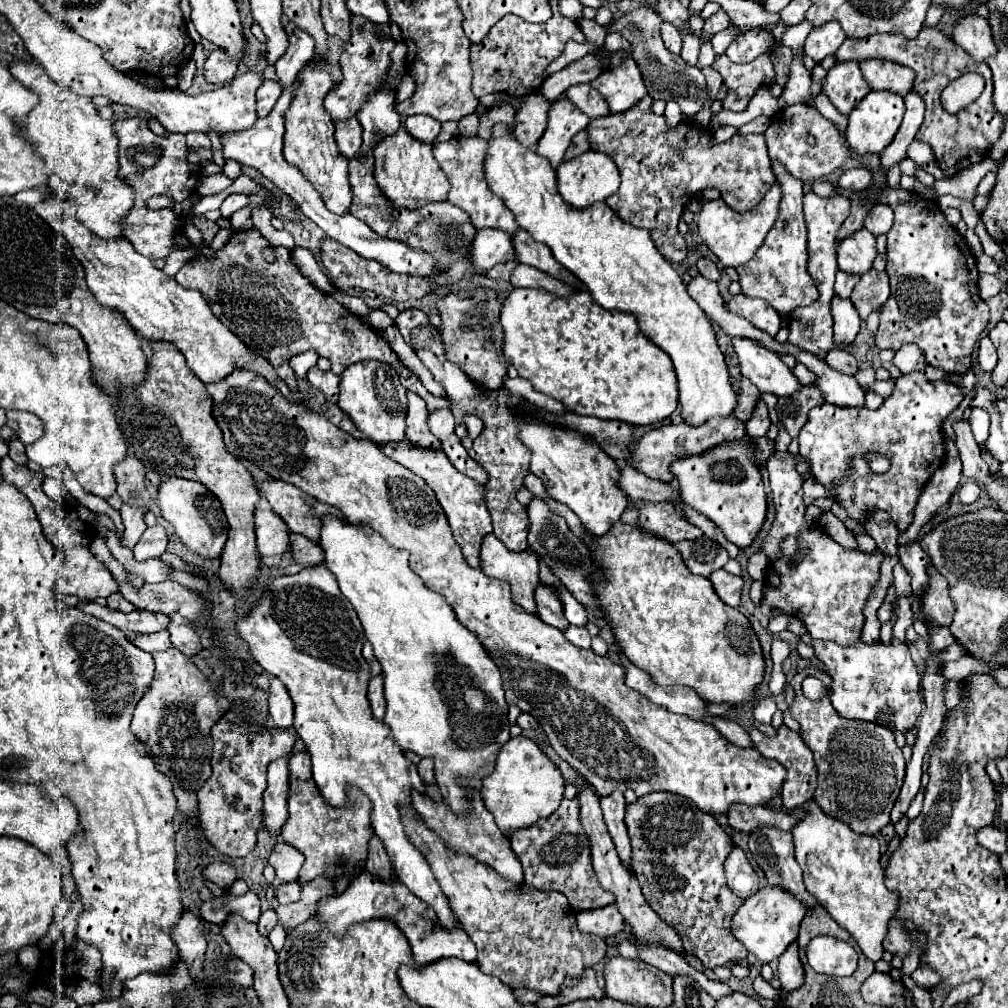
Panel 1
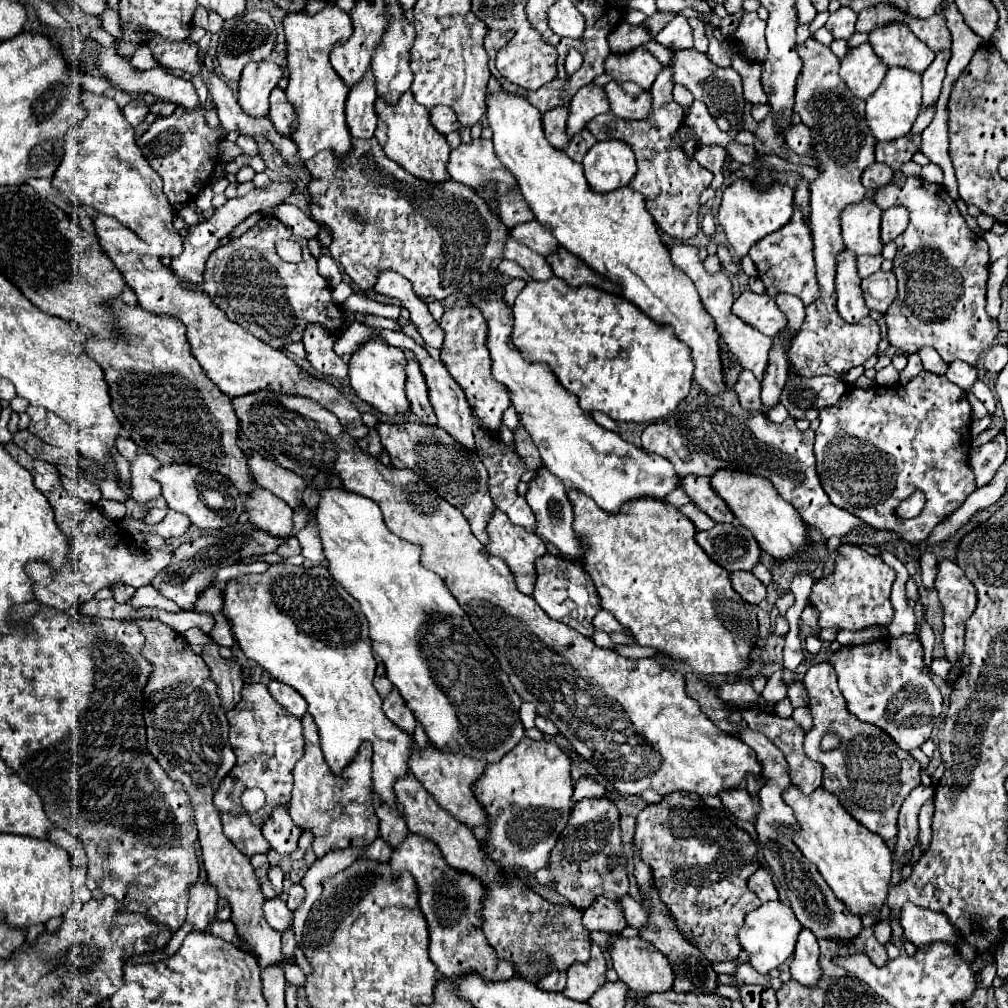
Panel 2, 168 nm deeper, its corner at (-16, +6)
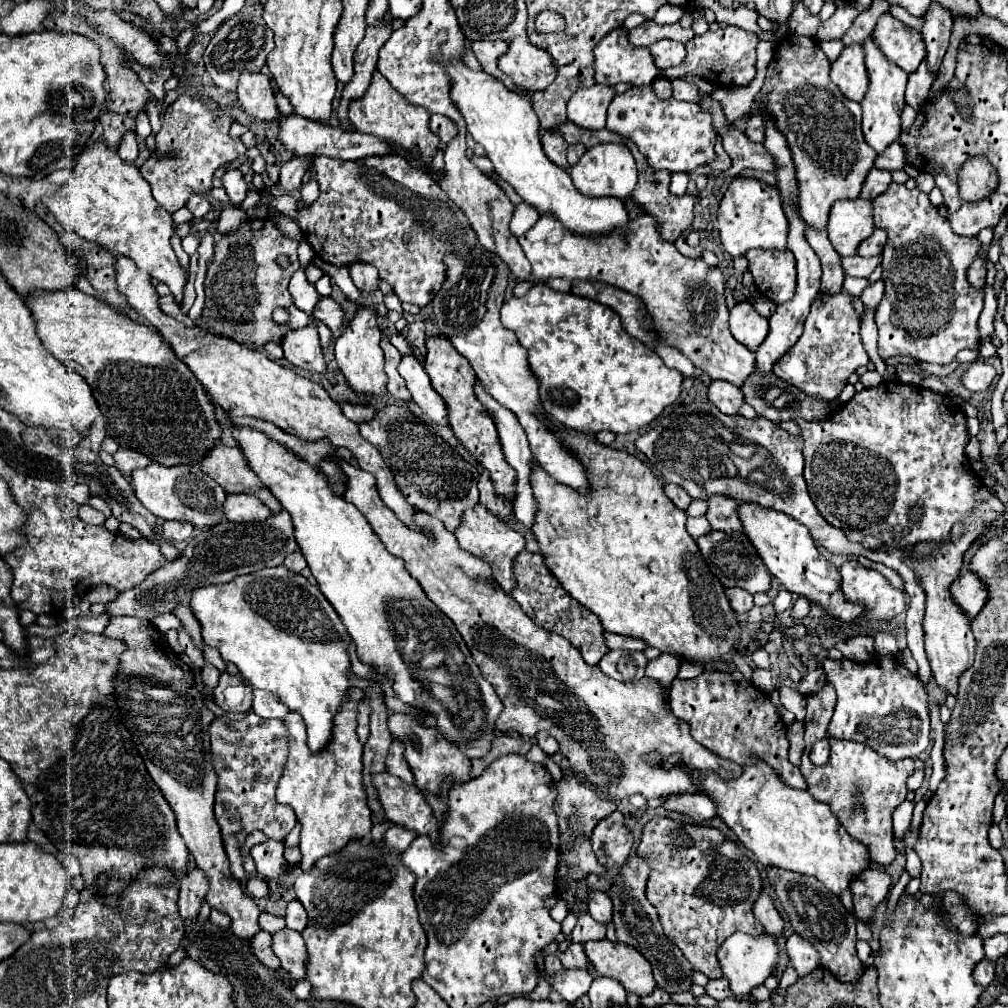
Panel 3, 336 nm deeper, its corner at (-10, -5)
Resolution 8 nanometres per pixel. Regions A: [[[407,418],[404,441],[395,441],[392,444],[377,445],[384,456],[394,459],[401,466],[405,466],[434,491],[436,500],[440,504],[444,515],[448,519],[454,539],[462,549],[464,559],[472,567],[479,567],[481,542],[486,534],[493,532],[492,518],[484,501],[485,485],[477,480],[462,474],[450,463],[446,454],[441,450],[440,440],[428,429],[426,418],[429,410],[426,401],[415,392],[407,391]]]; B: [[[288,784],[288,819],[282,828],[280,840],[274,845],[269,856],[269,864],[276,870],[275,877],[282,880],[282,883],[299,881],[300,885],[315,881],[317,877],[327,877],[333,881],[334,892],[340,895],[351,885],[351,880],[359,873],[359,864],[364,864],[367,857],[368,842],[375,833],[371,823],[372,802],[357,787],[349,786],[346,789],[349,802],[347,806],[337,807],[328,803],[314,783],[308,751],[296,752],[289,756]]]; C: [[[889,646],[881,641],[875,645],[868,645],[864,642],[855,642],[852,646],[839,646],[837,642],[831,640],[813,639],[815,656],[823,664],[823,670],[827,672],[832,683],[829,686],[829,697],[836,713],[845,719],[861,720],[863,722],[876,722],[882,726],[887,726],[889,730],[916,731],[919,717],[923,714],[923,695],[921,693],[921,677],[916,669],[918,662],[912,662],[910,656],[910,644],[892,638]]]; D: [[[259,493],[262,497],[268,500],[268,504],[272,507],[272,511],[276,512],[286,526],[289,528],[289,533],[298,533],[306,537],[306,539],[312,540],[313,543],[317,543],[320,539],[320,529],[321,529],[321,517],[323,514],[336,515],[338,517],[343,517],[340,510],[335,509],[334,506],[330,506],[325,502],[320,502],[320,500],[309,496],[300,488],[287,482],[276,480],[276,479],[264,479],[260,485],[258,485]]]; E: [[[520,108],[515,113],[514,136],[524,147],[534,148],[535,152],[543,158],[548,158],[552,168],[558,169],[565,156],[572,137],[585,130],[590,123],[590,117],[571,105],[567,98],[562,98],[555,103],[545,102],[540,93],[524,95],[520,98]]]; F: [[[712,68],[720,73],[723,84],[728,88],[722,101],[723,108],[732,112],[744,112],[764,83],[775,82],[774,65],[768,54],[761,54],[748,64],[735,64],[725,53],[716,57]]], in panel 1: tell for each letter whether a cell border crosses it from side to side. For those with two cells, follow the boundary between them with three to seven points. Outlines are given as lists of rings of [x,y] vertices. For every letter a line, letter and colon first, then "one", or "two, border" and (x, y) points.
A: two, border (405, 439), (412, 444), (425, 448), (440, 449)
B: two, border (280, 840), (293, 845), (304, 857), (298, 872), (299, 880)
C: one
D: one
E: two, border (550, 104), (545, 130), (534, 147)
F: one

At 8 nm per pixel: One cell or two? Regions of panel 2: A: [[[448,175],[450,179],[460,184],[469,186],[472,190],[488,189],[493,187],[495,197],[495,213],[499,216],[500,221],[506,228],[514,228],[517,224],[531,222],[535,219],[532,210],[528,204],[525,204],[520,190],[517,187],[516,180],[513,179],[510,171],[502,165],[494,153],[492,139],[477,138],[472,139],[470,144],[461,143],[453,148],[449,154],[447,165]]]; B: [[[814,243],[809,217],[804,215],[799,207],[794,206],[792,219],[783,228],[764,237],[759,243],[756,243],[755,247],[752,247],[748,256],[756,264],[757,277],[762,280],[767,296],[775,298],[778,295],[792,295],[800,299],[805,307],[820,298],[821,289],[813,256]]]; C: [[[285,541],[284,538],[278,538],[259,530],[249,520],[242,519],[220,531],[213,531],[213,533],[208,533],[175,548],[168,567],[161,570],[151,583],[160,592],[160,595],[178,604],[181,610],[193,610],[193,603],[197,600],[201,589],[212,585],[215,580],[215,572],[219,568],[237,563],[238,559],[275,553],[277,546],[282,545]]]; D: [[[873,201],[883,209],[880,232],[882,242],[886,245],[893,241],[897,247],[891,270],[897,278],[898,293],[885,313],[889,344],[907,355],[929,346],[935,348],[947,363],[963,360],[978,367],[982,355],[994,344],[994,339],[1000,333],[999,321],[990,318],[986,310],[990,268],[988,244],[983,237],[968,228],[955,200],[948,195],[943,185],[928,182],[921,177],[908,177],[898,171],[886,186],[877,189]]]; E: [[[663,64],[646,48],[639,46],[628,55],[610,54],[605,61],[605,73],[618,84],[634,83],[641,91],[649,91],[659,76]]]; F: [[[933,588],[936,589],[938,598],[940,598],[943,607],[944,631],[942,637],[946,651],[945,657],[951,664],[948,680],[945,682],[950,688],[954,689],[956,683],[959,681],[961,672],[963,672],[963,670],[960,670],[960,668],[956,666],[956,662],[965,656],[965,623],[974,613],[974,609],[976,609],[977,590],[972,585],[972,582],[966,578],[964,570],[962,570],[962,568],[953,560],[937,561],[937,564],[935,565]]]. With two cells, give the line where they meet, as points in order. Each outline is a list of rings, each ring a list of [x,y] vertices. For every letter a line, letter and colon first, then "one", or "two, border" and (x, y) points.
A: one
B: one
C: one
D: two, border (883, 209), (893, 205), (903, 205), (909, 213), (909, 222), (906, 227), (892, 240)
E: one
F: one

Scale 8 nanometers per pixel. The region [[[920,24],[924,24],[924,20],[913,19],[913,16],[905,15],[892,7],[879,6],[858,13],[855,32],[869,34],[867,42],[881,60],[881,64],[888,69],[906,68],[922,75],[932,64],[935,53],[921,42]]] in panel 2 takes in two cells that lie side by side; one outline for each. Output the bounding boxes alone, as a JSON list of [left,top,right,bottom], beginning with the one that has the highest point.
[[855,6,924,39],[867,23,935,75]]

